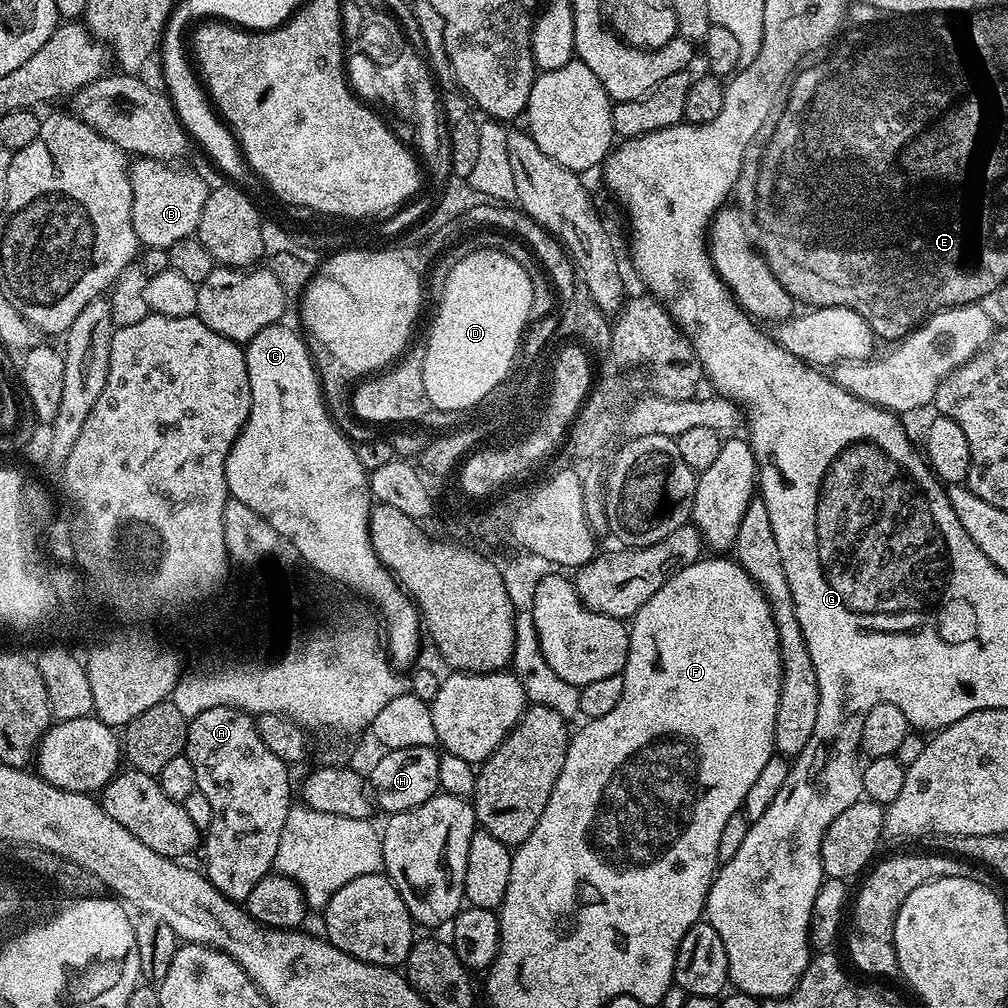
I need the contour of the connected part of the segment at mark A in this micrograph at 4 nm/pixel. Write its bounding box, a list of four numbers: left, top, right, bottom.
[186,706,294,901]

